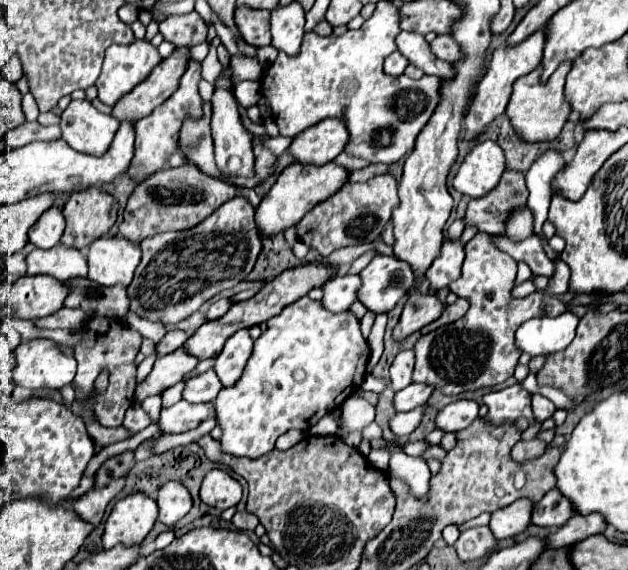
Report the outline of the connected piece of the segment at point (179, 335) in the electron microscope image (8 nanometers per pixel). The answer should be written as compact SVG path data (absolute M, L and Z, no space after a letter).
M168 330L164 334L164 338L156 344L156 352L158 352L158 356L170 354L170 352L178 350L186 340L188 340L188 334L184 330Z

